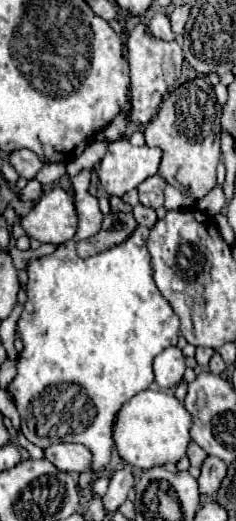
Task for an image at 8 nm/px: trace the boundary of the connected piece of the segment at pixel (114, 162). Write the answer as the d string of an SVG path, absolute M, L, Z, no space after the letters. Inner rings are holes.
M128 140L112 142L98 168L102 188L110 196L124 196L158 172L160 156L160 148L132 146Z

